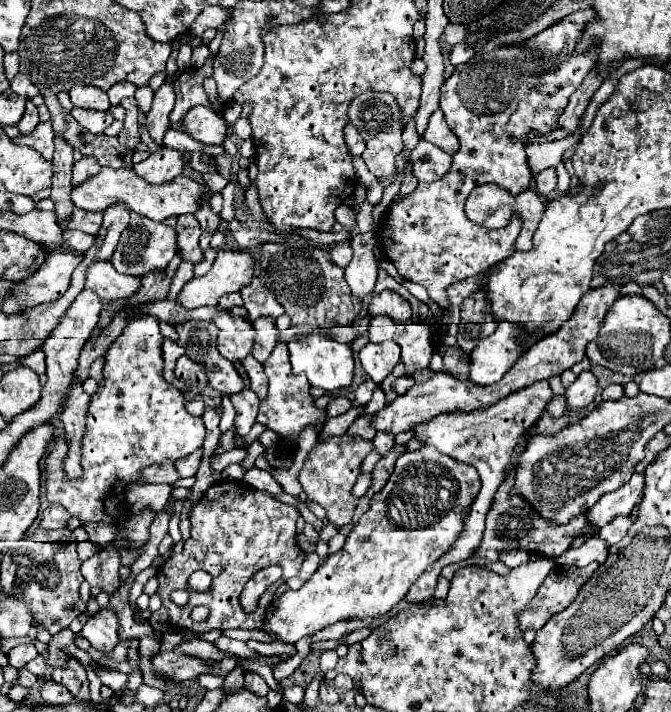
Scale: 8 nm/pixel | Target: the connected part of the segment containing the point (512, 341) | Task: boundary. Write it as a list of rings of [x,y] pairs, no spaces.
[[[499,322],[497,330],[491,336],[479,340],[471,352],[473,366],[469,380],[479,386],[499,382],[521,356],[517,336],[523,336],[521,328],[509,322]]]

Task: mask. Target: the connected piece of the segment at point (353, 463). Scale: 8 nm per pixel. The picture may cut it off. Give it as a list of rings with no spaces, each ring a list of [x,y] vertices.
[[[345,432],[343,436],[319,438],[317,444],[311,448],[305,464],[303,464],[303,470],[299,476],[303,492],[307,494],[307,498],[311,502],[317,502],[327,510],[327,520],[331,524],[335,524],[337,528],[349,524],[353,518],[357,498],[353,496],[351,488],[353,488],[357,476],[361,474],[363,458],[371,450],[373,450],[373,440],[363,440],[361,436],[351,436],[349,432]]]

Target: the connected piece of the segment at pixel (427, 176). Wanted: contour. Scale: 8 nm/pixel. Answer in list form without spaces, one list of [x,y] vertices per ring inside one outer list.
[[[419,140],[419,144],[411,154],[411,160],[413,160],[413,176],[419,182],[435,182],[443,178],[443,174],[451,168],[451,156],[425,140]]]

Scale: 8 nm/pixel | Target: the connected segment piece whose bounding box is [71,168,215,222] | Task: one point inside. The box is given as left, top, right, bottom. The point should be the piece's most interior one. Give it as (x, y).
(181, 196)

